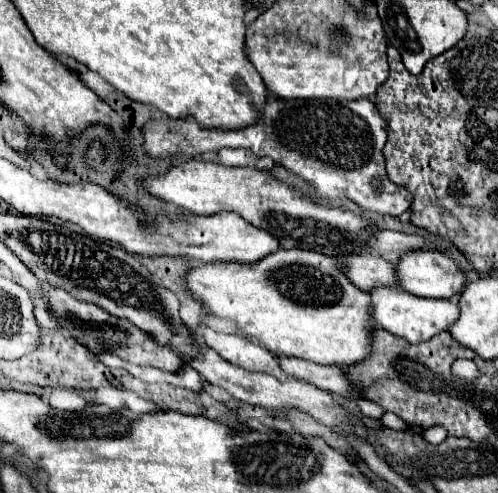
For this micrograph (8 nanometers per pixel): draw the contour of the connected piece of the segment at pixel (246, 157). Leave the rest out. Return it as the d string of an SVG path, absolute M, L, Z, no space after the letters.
M220 149L216 153L218 163L226 165L226 167L256 167L256 169L270 169L274 167L272 159L260 159L244 149Z

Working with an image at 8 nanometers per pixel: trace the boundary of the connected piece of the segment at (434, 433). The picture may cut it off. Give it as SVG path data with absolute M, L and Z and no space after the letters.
M442 427L426 429L426 431L422 431L420 435L422 435L422 439L426 439L426 441L430 441L430 443L434 443L434 445L438 445L438 443L442 443L442 441L446 439L446 431L444 431Z

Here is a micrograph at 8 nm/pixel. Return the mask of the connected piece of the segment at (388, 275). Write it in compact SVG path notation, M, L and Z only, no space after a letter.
M352 253L340 261L340 271L348 277L352 285L360 291L370 291L370 287L396 285L396 275L392 263L370 253Z

